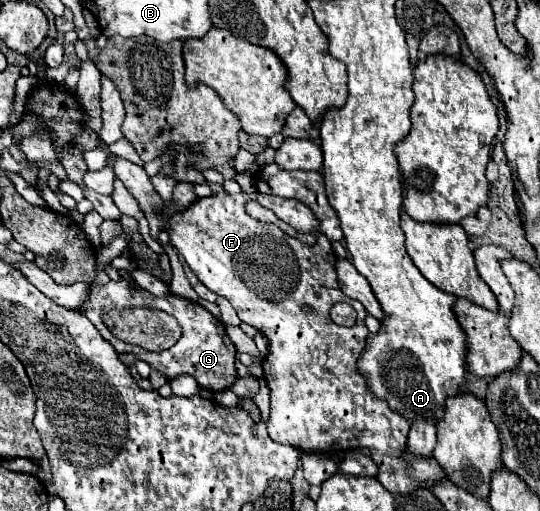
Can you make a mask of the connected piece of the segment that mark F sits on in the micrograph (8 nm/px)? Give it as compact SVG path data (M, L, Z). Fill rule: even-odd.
M215 193L211 197L199 199L189 211L173 215L167 221L167 229L171 233L171 245L179 251L179 255L187 261L199 281L215 291L217 295L231 301L241 321L253 325L269 339L269 355L263 361L265 381L271 389L271 415L267 421L269 437L275 443L291 445L297 449L339 453L355 447L367 447L373 453L373 461L379 467L377 479L391 493L409 493L417 487L431 487L439 479L445 477L443 469L431 461L415 461L415 465L403 465L399 461L399 449L403 449L403 441L407 441L409 421L403 421L397 413L391 413L387 405L369 393L363 377L355 371L355 361L363 351L365 339L369 335L365 327L365 307L349 299L337 283L335 275L335 253L325 235L319 235L319 243L313 247L301 245L293 241L291 247L271 247L271 227L251 219L245 213L245 203L249 201L247 193ZM345 301L357 311L355 327L339 327L331 321L329 311L335 303ZM301 305L309 305L313 313L301 313Z

